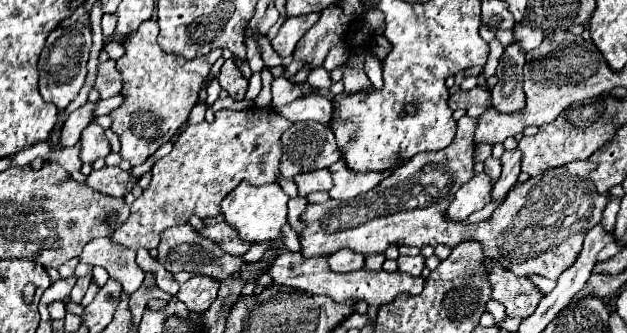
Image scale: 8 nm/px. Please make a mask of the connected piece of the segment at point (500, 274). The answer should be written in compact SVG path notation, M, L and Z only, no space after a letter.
M488 259L484 263L488 269L488 279L492 283L492 299L500 301L506 307L508 317L530 317L544 297L540 289L528 277L518 277L504 267L490 263Z

